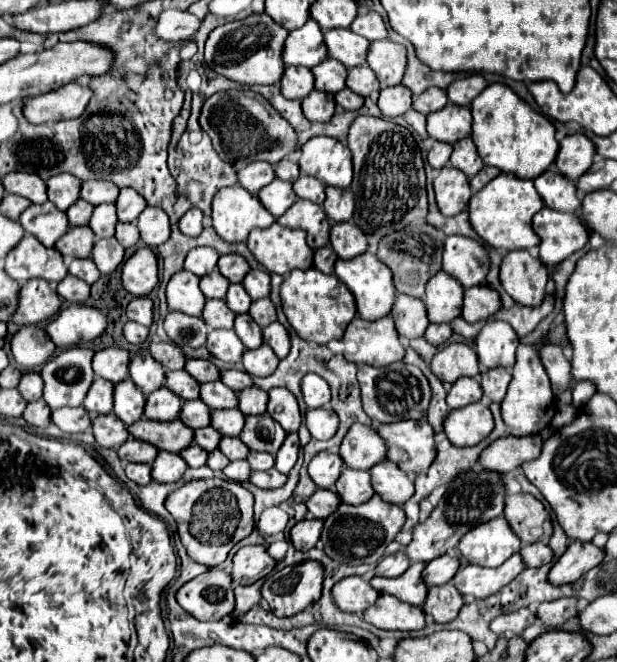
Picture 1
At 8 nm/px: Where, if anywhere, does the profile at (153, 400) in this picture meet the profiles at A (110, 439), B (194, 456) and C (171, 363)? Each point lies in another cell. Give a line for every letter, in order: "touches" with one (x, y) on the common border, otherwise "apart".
A: apart
B: apart
C: apart

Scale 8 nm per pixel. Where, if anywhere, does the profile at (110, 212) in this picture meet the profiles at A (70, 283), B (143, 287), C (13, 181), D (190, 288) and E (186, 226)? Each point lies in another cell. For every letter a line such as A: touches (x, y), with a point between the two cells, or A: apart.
A: apart
B: apart
C: apart
D: apart
E: apart

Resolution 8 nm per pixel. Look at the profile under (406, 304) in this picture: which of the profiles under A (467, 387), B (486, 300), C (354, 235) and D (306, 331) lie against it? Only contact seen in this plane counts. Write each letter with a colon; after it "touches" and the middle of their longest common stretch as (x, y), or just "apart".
A: apart
B: apart
C: apart
D: apart

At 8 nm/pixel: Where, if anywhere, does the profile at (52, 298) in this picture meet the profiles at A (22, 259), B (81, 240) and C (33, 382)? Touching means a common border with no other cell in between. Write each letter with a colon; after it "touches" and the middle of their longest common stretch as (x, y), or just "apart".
A: touches (40, 278)
B: apart
C: apart

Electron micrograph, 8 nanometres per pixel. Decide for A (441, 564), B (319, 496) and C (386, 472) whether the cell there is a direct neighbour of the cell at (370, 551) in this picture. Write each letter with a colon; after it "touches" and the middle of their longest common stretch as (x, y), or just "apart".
A: apart
B: touches (333, 512)
C: touches (386, 500)

